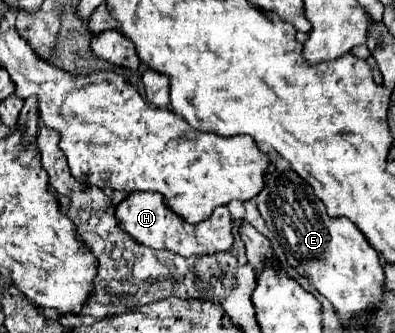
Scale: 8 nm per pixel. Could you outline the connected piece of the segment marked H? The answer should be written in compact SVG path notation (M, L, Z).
M132 192L122 204L116 208L118 222L124 224L124 232L130 234L136 242L150 246L150 248L164 248L176 252L180 256L194 256L194 254L214 254L224 252L232 246L232 216L226 206L220 206L212 212L212 216L198 224L188 224L184 218L168 210L164 206L162 194L156 192Z

